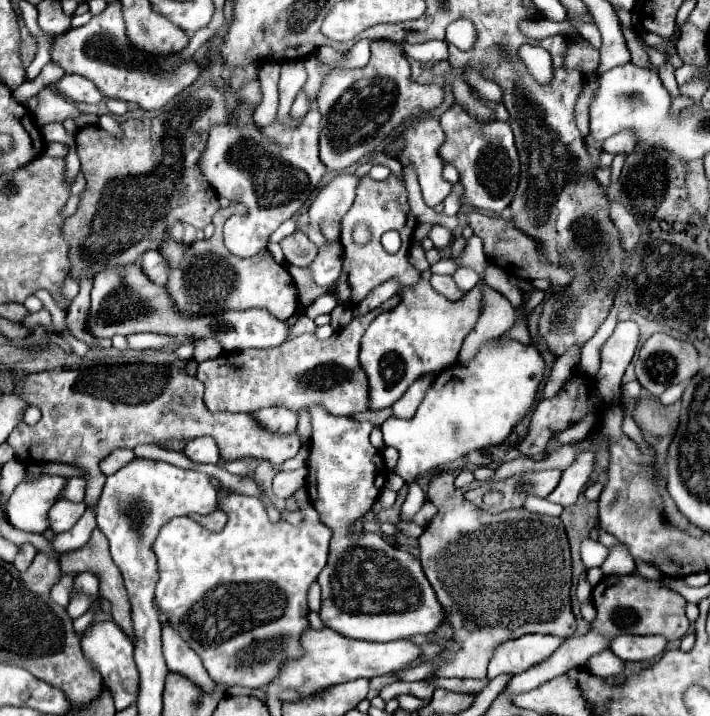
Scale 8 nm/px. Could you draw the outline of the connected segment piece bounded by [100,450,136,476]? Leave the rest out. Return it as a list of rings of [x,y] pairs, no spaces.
[[[114,450],[110,456],[106,456],[102,462],[100,462],[100,470],[110,476],[114,472],[118,472],[124,464],[132,462],[136,458],[136,454],[132,450]]]

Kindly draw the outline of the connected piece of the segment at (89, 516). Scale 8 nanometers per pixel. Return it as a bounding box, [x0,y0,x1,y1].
[52,510,96,552]

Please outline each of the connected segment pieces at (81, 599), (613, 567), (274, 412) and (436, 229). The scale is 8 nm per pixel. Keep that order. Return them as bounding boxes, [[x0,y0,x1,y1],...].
[[66,594,92,620],[602,542,636,576],[254,406,298,434],[428,224,452,248]]

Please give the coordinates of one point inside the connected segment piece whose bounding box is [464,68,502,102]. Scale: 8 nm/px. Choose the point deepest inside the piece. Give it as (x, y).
(488, 90)

